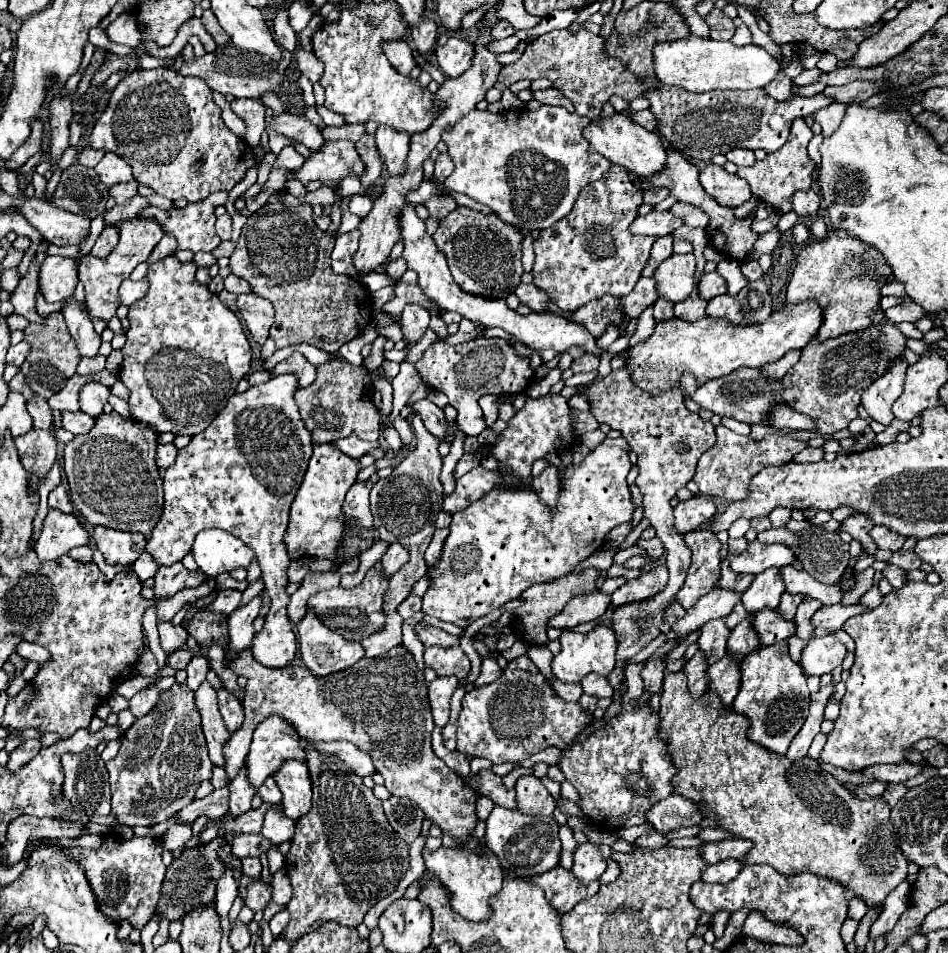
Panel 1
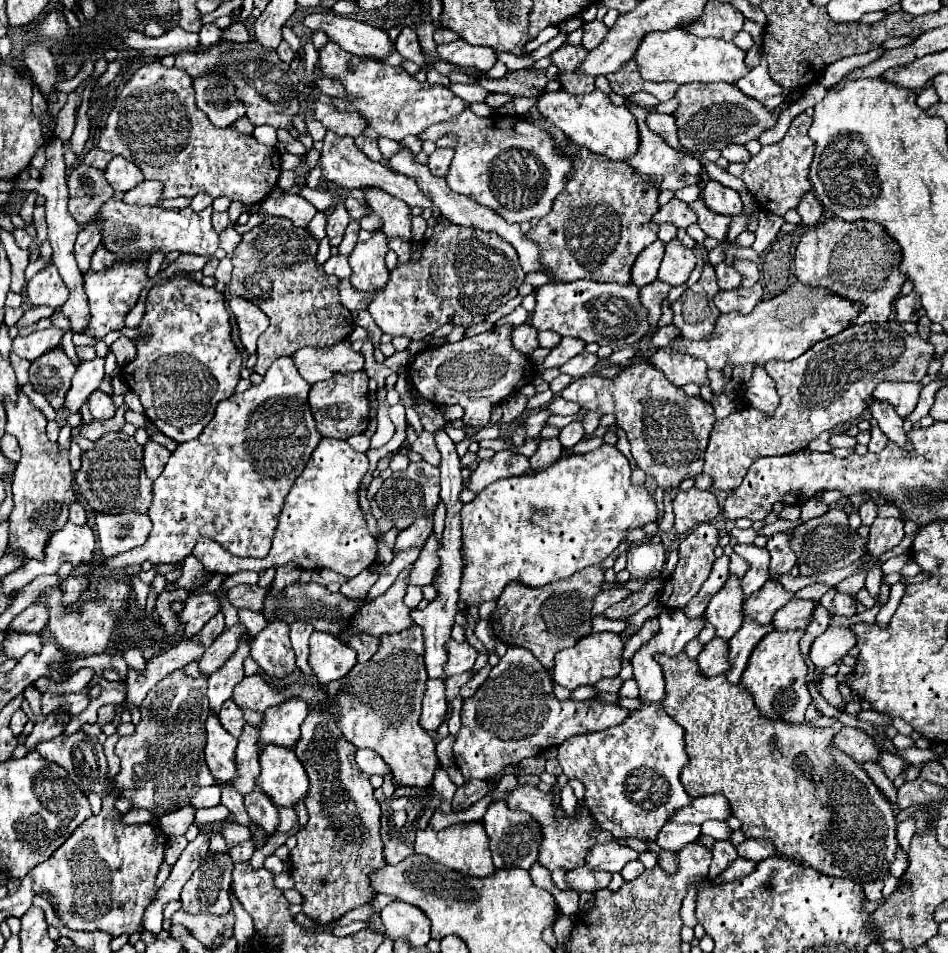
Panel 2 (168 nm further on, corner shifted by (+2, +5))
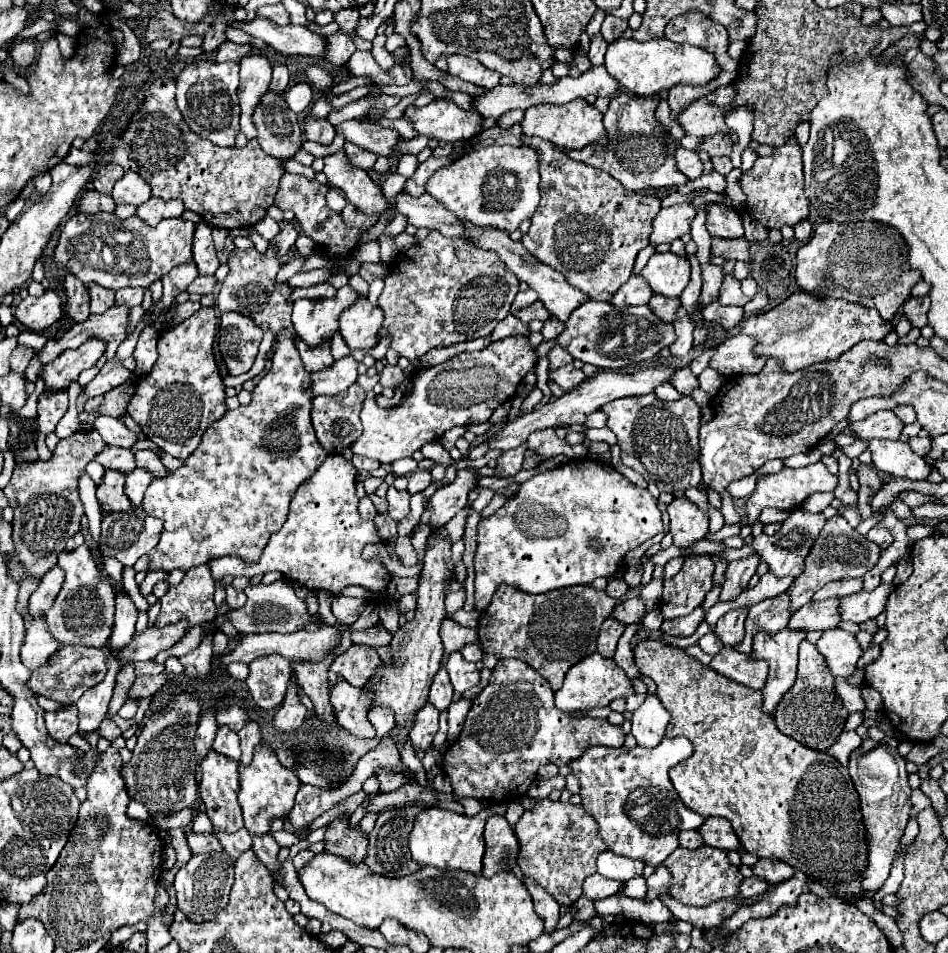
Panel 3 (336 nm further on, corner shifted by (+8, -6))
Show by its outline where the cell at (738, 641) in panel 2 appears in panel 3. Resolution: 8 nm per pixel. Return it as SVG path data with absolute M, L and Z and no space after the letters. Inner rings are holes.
M782 593L780 597L764 599L764 601L752 605L748 609L748 617L746 617L746 637L736 647L736 651L750 653L752 639L758 633L758 629L764 629L766 633L774 635L776 631L782 631L788 625L792 613L794 611L790 611L790 597L786 593Z

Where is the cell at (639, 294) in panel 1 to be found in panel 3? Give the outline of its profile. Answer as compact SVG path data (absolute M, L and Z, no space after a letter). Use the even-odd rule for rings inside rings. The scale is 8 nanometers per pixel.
M652 295L652 299L650 299L648 305L652 307L654 315L658 315L660 319L664 319L666 323L674 323L676 321L676 311L678 311L678 307L682 303L680 303L678 297L676 299L668 299L664 295Z

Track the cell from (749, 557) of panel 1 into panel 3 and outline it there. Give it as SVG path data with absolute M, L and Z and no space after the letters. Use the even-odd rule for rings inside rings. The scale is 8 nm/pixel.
M738 609L738 611L730 611L726 613L714 627L714 633L718 635L718 639L722 641L724 647L736 647L738 643L742 643L744 639L744 621L746 621L748 611L746 609Z

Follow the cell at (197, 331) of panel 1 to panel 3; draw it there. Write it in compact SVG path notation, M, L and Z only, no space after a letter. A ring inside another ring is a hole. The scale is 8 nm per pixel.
M202 307L172 331L162 333L158 339L158 363L138 383L126 409L142 427L142 435L176 459L190 457L200 445L204 431L226 413L224 385L212 353L214 335L216 315L212 307Z

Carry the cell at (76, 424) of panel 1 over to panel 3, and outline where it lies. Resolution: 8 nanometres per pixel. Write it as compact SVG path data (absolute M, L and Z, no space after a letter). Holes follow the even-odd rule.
M108 445L102 453L98 453L96 461L98 461L100 465L104 465L106 469L122 471L124 475L128 475L130 471L134 471L134 469L136 469L134 453L132 453L132 451L128 451L128 449L112 447L112 445Z

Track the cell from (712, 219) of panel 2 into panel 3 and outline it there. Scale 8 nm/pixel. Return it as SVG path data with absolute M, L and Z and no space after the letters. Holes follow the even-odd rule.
M744 237L740 239L712 239L712 255L720 255L724 259L734 261L750 261L752 243Z

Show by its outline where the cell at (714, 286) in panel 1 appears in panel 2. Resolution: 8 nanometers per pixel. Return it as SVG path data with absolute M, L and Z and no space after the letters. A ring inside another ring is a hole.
M720 262L720 264L714 266L714 270L716 270L716 278L718 278L720 290L732 290L732 288L740 286L740 274L730 264Z

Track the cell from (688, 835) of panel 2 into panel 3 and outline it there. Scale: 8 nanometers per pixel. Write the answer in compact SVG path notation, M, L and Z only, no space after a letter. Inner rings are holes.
M682 831L680 845L686 847L686 849L698 849L698 847L702 847L704 843L702 843L700 831Z

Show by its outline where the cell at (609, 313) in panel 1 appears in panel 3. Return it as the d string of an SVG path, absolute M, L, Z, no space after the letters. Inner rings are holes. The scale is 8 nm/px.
M586 301L566 321L564 333L556 339L560 347L566 347L574 359L590 363L598 369L624 369L628 365L652 361L664 347L676 341L674 327L658 319L648 305L616 309L610 303Z

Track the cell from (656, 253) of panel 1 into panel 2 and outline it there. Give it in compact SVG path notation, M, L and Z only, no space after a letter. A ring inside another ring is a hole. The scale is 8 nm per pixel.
M660 240L650 244L644 252L640 252L640 256L636 258L636 262L632 266L632 282L636 286L654 282L656 274L658 274L658 266L662 262L662 256L664 256L664 242L660 242Z

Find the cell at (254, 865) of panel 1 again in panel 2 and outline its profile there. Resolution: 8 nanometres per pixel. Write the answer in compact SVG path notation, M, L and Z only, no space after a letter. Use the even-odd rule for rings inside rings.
M252 840L230 848L230 858L232 858L234 864L238 864L238 862L248 862L248 860L252 858L252 854L254 854L254 844L252 844Z

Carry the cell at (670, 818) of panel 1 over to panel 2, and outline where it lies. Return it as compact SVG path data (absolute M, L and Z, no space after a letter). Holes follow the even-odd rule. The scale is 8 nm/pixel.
M718 794L698 796L688 806L676 810L668 822L680 822L680 824L702 824L706 820L726 820L730 816L728 800Z

